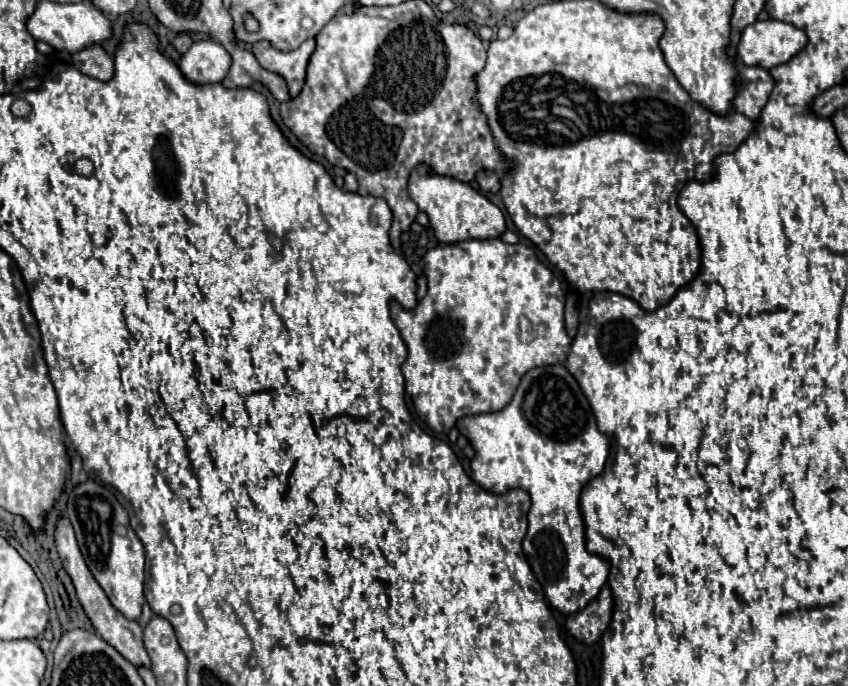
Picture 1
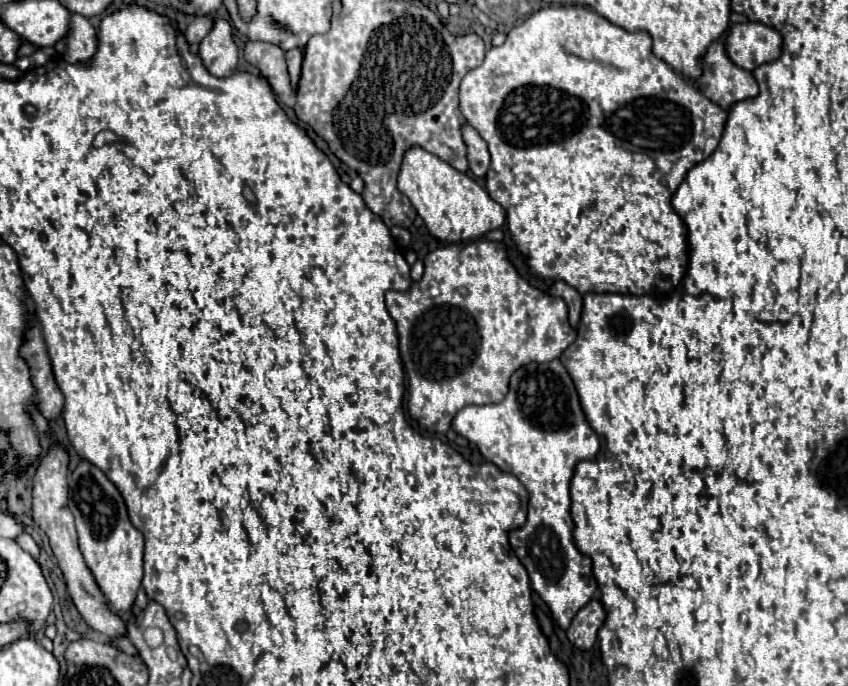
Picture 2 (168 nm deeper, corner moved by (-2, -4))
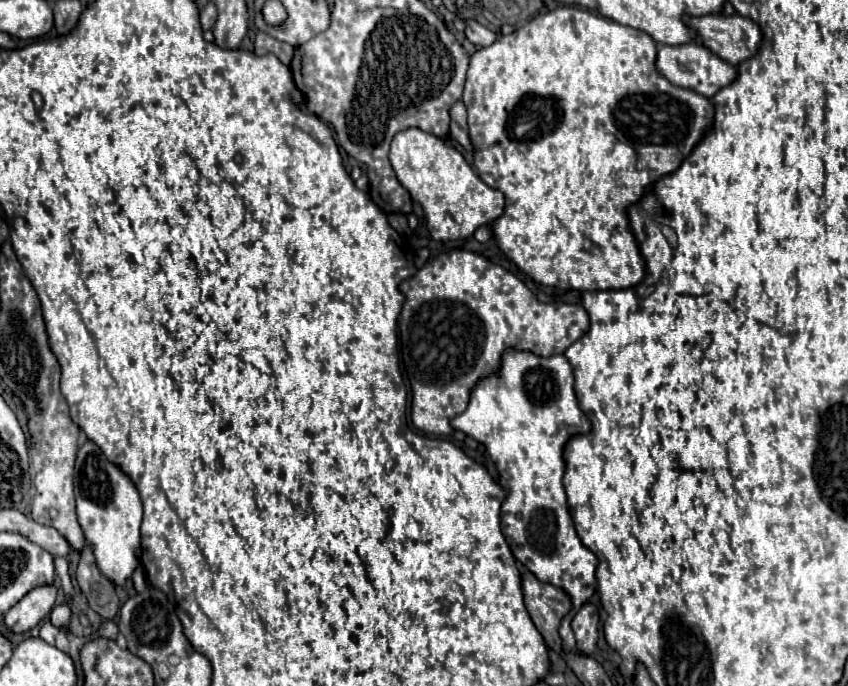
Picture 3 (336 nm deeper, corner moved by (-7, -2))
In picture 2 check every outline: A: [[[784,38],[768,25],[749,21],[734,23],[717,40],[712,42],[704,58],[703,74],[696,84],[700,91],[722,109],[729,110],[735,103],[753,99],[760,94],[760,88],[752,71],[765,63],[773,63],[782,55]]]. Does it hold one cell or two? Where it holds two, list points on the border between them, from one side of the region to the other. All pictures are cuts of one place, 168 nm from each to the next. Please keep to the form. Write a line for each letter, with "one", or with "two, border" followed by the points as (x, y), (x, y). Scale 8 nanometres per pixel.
A: two, border (729, 30), (725, 45), (727, 55), (738, 66), (751, 71)

